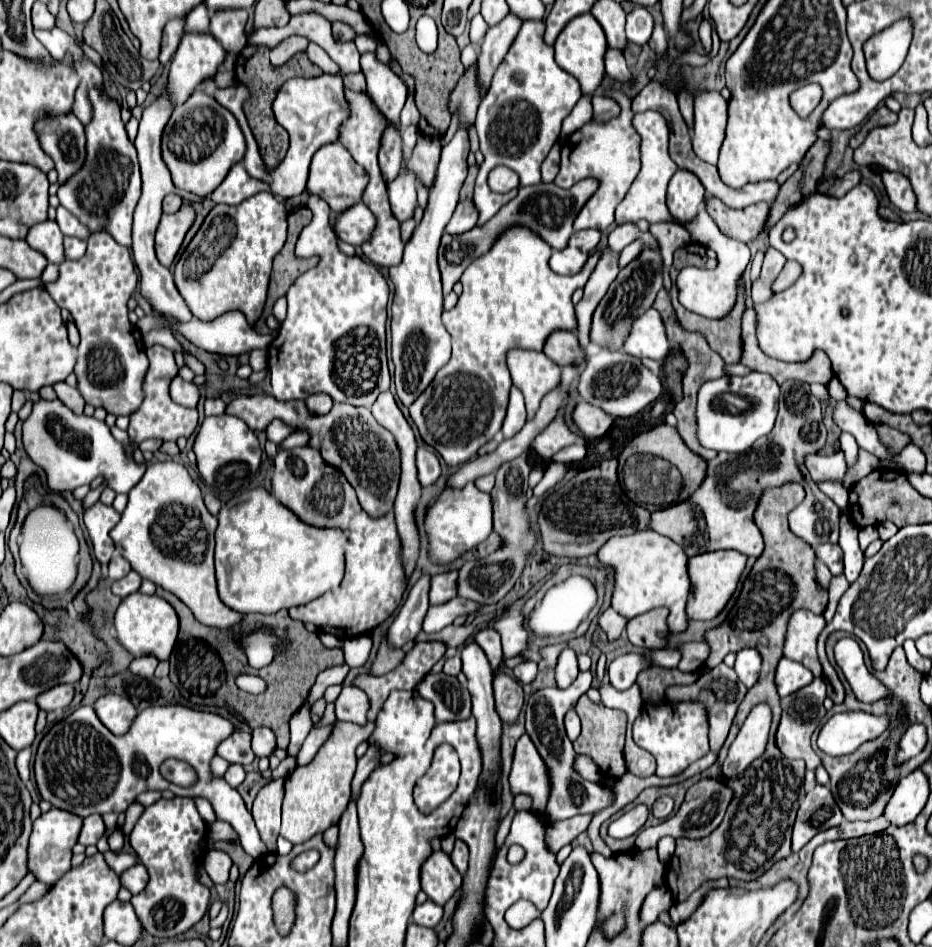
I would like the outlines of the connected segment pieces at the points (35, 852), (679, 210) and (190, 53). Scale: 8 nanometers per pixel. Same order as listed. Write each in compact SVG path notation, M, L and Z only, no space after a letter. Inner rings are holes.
M51 808L51 812L41 814L33 822L33 834L29 840L29 872L33 872L37 880L53 886L69 870L73 846L77 844L81 826L83 826L81 816L75 816L73 812L63 812L57 808Z
M677 170L669 182L667 208L677 224L687 224L697 216L705 188L699 178L687 170Z
M185 34L181 38L181 44L173 56L171 68L169 68L169 84L167 84L167 96L173 106L185 104L187 98L209 78L213 78L219 70L219 66L225 60L225 50L211 34Z

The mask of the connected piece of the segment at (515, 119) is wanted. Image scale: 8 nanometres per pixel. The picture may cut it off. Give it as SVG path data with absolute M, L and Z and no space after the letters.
M543 20L523 22L515 42L511 44L505 60L497 68L489 94L483 98L475 128L481 142L481 152L485 162L479 168L475 184L475 206L479 210L479 224L493 218L503 204L517 196L517 188L507 194L491 192L487 186L487 174L491 168L505 164L507 168L519 174L519 186L539 184L541 182L541 162L549 154L551 146L561 134L563 120L571 114L577 100L583 96L579 82L557 66L553 56L553 46L547 46L543 40L545 24Z

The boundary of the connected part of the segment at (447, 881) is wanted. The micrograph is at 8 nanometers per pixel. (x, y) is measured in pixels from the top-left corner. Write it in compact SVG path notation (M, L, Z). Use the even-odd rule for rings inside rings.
M433 852L421 868L421 886L429 900L445 906L445 902L461 888L461 874L455 872L451 858L445 852Z

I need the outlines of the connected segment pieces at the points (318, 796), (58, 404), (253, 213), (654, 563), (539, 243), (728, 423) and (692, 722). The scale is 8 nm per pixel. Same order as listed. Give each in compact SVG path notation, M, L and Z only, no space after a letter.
M333 722L335 732L331 732L327 744L319 748L315 760L305 764L303 768L295 768L293 774L285 780L285 800L283 800L283 822L281 822L281 836L291 844L303 844L315 834L325 832L329 826L339 822L339 816L345 812L349 796L351 796L351 780L355 774L355 748L371 736L375 730L373 722L365 726L351 724L351 722Z
M37 400L33 404L31 416L23 422L23 446L31 460L47 472L47 484L55 492L91 484L97 476L105 476L115 492L129 492L145 472L145 464L135 464L133 458L125 456L123 446L111 436L105 422L75 416L61 400Z
M261 192L237 206L215 204L199 232L175 264L175 286L195 318L215 320L225 312L239 310L251 326L261 318L271 262L287 236L287 208L271 194Z
M653 530L635 532L631 536L615 536L597 552L599 562L615 568L615 592L611 606L621 612L625 618L635 618L653 608L669 608L669 626L671 632L685 632L689 618L685 614L687 598L691 594L691 580L687 572L689 556L675 544Z
M511 228L507 232L503 232L499 236L499 240L493 244L493 248L487 252L487 256L481 256L477 258L461 276L461 284L463 284L463 294L459 296L459 302L453 310L449 312L443 312L443 324L447 328L447 332L453 336L453 356L449 360L447 366L443 366L435 380L427 386L427 392L423 392L411 406L409 406L409 414L413 418L413 422L417 424L419 428L419 434L421 438L433 446L445 460L447 466L459 466L459 464L465 464L467 460L475 458L477 456L477 450L489 442L491 438L497 436L497 432L501 430L501 424L503 424L503 418L505 418L505 412L507 412L507 400L509 400L509 390L511 390L511 376L509 376L509 368L507 368L507 352L511 348L523 348L523 350L543 350L543 344L547 342L547 336L551 336L551 332L555 332L555 328L567 328L571 332L575 332L575 306L571 302L571 294L577 290L577 288L583 288L589 280L589 274L593 272L595 264L597 264L597 258L599 258L599 252L595 252L585 268L579 272L579 274L573 274L573 276L559 276L555 274L551 268L549 268L549 258L551 258L551 246L547 246L543 240L539 240L539 236L535 236L533 232L529 232L527 228Z
M751 372L747 376L723 376L705 382L697 398L699 442L717 452L743 452L751 448L757 438L769 434L775 426L777 402L779 384L769 374Z
M661 700L659 704L643 704L639 720L633 724L633 740L637 746L651 752L657 760L657 776L677 776L689 764L703 758L709 752L709 724L707 724L707 706L701 700L687 702L669 702Z

